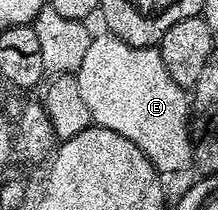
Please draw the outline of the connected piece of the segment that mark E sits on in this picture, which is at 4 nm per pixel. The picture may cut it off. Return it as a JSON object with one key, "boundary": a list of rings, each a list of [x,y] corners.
{"boundary":[[[106,31],[100,33],[100,37],[99,34],[92,36],[89,49],[75,72],[80,94],[89,107],[92,122],[98,128],[125,135],[125,139],[129,139],[129,143],[138,147],[160,174],[185,172],[191,165],[191,133],[187,130],[188,90],[173,83],[169,71],[165,71],[165,63],[158,48],[133,47],[121,39],[112,37]]]}

